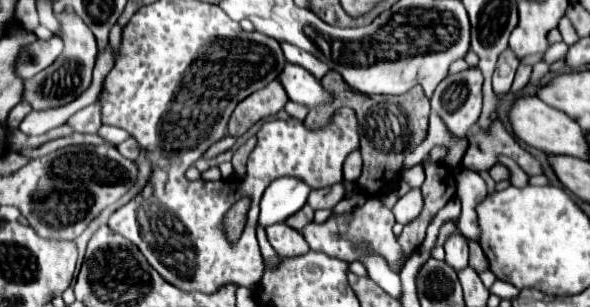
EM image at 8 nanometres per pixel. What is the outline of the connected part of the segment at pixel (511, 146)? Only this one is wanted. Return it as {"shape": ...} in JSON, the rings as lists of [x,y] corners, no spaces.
{"shape":[[[494,120],[488,130],[478,130],[468,138],[470,146],[462,158],[462,168],[466,170],[490,170],[498,162],[498,156],[510,156],[528,176],[544,174],[542,164],[518,144],[514,134],[508,132],[500,120]]]}

